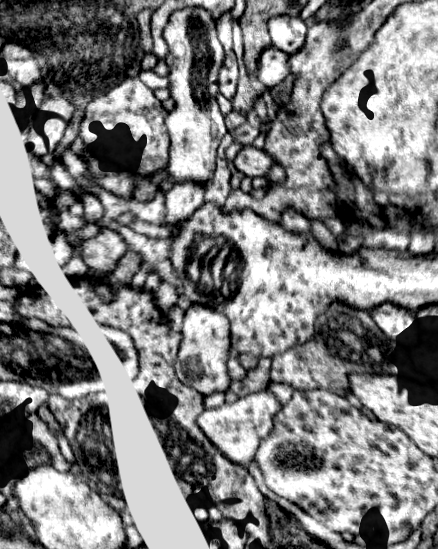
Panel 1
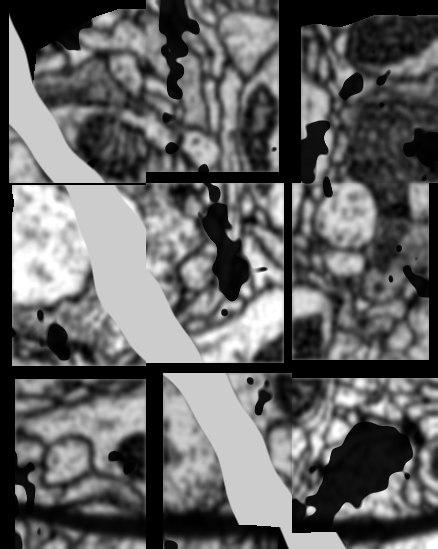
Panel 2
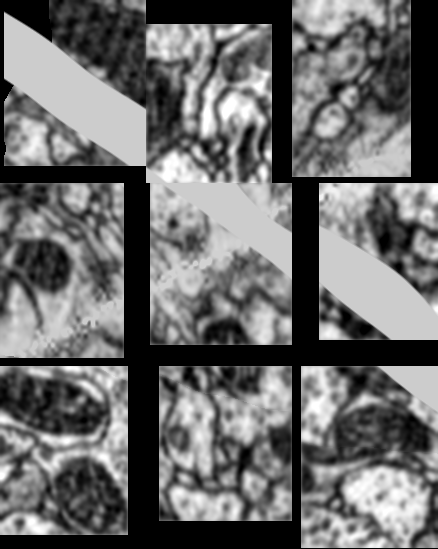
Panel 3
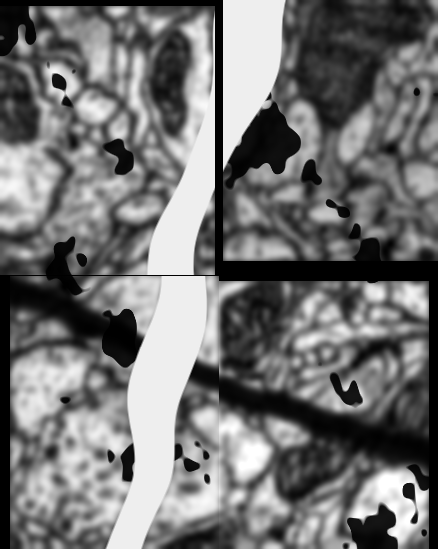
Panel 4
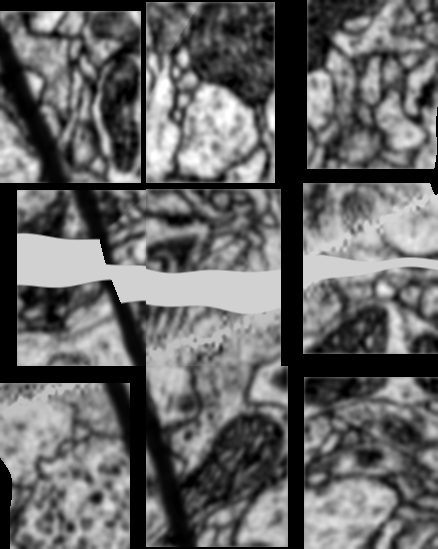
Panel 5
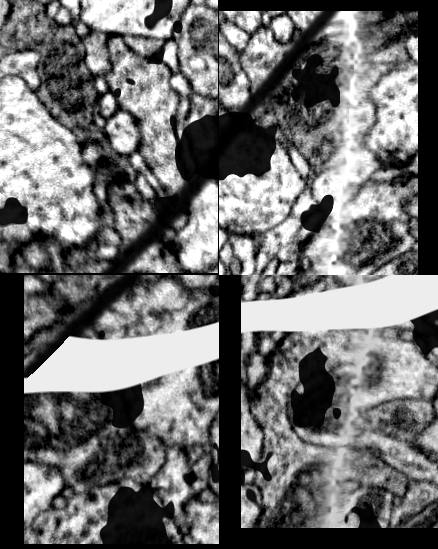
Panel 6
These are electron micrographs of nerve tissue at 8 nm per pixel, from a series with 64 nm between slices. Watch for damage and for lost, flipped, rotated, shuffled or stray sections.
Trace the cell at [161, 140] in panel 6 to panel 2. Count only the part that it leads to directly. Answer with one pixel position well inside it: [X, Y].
[151, 38]

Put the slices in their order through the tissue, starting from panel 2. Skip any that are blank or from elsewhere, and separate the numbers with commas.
2, 4, 5, 1, 3, 6

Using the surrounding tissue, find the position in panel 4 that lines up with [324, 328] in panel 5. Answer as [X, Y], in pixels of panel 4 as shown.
[376, 391]

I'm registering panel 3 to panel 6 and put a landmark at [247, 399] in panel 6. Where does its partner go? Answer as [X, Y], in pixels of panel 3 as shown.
[179, 398]

